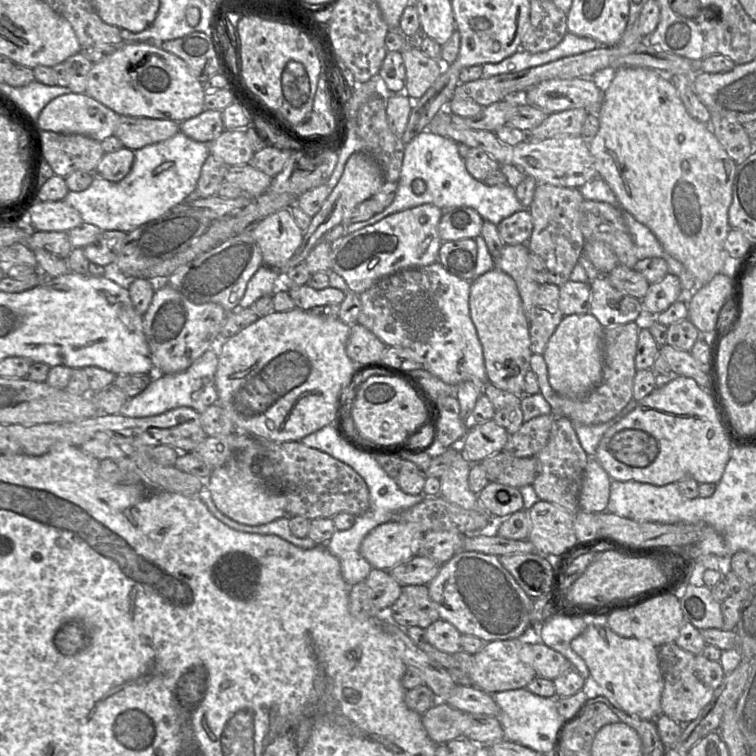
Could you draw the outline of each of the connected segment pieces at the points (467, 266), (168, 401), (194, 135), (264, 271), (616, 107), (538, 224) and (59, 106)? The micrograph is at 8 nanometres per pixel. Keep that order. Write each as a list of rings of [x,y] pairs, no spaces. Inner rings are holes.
[[[466,238],[455,241],[443,241],[438,255],[438,262],[451,274],[473,281],[477,261],[477,244],[474,239]]]
[[[212,347],[185,371],[156,375],[144,391],[133,398],[129,398],[123,404],[119,414],[127,417],[142,418],[159,415],[179,407],[190,407],[199,414],[204,412],[209,406],[216,404],[218,400],[215,385],[218,359],[217,347]]]
[[[204,110],[196,117],[180,123],[180,131],[189,138],[203,143],[210,143],[225,130],[222,111]]]
[[[263,264],[248,281],[239,308],[251,307],[260,297],[273,295],[281,285],[283,278],[279,271]]]
[[[620,68],[616,72],[604,90],[602,105],[597,114],[599,130],[594,138],[589,141],[589,150],[594,158],[598,177],[603,179],[617,197],[619,207],[622,211],[632,214],[640,223],[647,226],[663,249],[672,257],[680,261],[685,268],[692,273],[696,280],[696,288],[706,285],[714,276],[722,273],[725,259],[727,257],[724,243],[729,231],[732,229],[728,222],[728,210],[733,197],[733,182],[736,175],[735,161],[722,147],[709,124],[704,124],[687,112],[676,87],[673,83],[663,78],[656,70],[649,68]]]
[[[539,183],[529,207],[533,231],[527,246],[531,254],[542,258],[548,270],[548,283],[561,286],[570,280],[575,265],[583,255],[585,239],[579,226],[579,210],[584,198],[577,188]]]
[[[71,92],[51,100],[39,114],[37,124],[43,131],[78,134],[102,142],[104,139],[114,135],[119,119],[119,114],[88,94]]]

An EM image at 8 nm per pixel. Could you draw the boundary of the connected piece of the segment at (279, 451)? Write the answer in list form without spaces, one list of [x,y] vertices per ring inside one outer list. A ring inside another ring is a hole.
[[[259,439],[259,453],[254,470],[271,490],[282,492],[287,499],[287,516],[303,516],[309,520],[333,518],[345,512],[355,517],[370,506],[369,490],[364,479],[349,465],[300,441],[274,442]]]

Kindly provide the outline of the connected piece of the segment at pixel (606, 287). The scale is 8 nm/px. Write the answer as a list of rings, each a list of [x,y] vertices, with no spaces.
[[[604,275],[590,282],[590,313],[604,327],[644,321],[642,300],[617,290]]]

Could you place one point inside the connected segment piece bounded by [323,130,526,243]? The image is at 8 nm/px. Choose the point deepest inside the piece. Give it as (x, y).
(433, 172)

